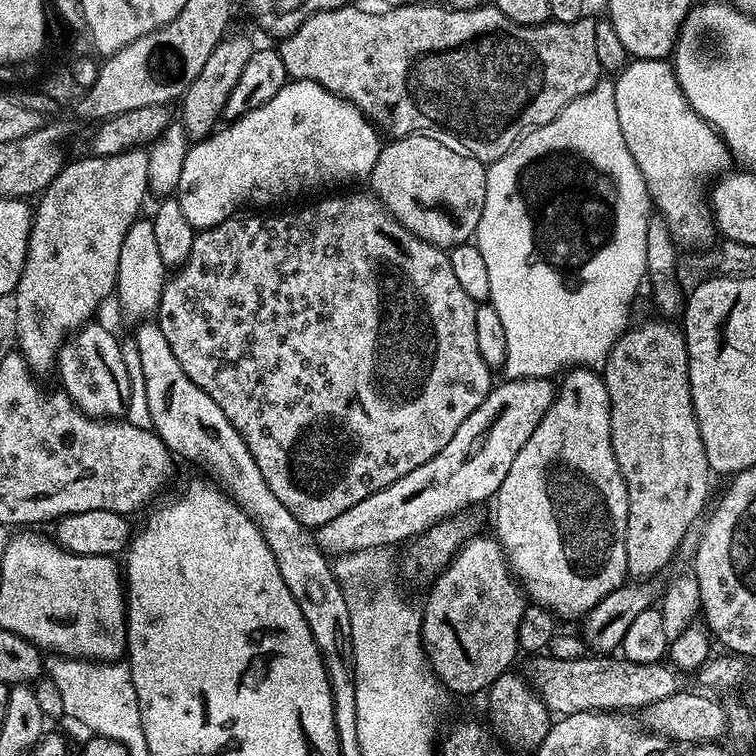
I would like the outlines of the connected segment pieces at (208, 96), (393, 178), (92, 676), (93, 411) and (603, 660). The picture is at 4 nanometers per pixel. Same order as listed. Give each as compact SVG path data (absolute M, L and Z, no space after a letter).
M234 32L225 35L224 39L218 42L218 46L214 46L210 58L206 58L206 66L202 66L198 78L194 78L194 82L190 82L190 86L179 101L180 116L178 116L178 120L184 125L189 141L195 142L204 139L217 127L216 119L224 116L224 107L230 98L230 90L234 90L234 86L238 86L238 78L242 78L242 66L246 66L246 62L250 62L254 43L252 44L251 38L246 33Z
M414 135L389 139L381 147L378 162L374 162L371 180L371 191L384 205L384 209L418 238L447 250L455 244L467 244L475 237L478 218L482 218L482 202L486 200L486 168L459 147L434 136Z
M48 654L43 657L42 668L62 693L67 719L77 720L82 727L89 728L89 733L127 744L129 753L145 751L146 734L142 734L142 718L137 712L138 694L134 694L134 682L127 663Z
M97 322L80 325L60 345L55 371L60 371L60 384L67 396L93 418L116 418L125 411L125 401L131 392L127 364L123 361L121 341L108 328Z
M585 654L570 659L544 655L532 668L538 679L536 688L547 702L549 711L558 716L595 710L645 708L681 691L685 685L683 672L676 665L664 660L640 663L622 656L612 658L613 655L610 654Z

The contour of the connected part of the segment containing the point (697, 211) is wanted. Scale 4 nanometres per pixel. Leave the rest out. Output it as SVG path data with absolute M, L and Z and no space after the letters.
M629 59L614 83L618 126L622 126L626 150L634 154L634 162L642 170L655 211L668 221L672 235L681 245L700 246L711 241L714 221L705 193L700 193L696 183L703 176L719 177L731 165L728 163L733 163L732 153L718 133L688 105L667 59Z

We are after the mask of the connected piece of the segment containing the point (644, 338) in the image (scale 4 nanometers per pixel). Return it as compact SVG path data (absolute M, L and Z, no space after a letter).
M655 319L623 332L610 350L608 361L602 369L610 398L610 442L628 487L626 558L628 576L632 578L656 578L661 575L660 571L671 562L672 555L691 530L692 523L700 515L705 515L704 503L708 500L710 469L690 394L684 333L672 322Z

